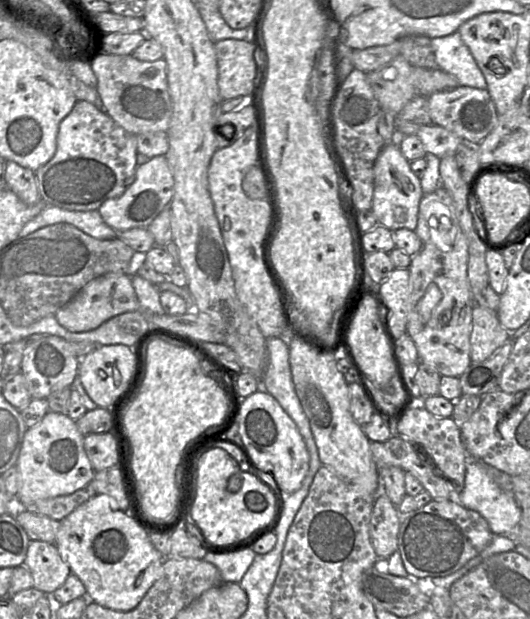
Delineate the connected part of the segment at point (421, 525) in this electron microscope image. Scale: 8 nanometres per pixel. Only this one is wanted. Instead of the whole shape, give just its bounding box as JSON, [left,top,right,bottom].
[398,498,494,578]

